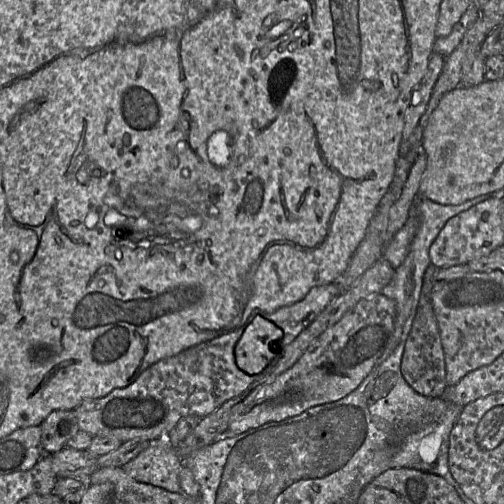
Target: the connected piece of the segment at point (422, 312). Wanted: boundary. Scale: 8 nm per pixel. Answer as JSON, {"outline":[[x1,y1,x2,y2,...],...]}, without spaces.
{"outline":[[430,264,425,271,416,314,409,330,401,365,402,374,407,383,418,394,430,398,442,397,447,388,444,352,431,302,431,295,434,291,434,276,438,270,439,268]]}

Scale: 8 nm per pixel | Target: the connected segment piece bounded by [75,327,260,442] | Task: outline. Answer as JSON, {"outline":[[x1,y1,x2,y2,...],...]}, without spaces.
{"outline":[[241,327,161,359,128,386,116,388,101,398,84,400,75,409,80,430,93,437,114,436,122,442,156,442,164,439,181,418,189,415,203,418,211,414,260,378,260,374,247,374,236,364,235,348,244,330,245,327]]}

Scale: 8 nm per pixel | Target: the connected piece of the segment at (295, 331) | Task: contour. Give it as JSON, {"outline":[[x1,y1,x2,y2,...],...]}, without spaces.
{"outline":[[333,282,312,288,301,301,298,301,289,306,281,307,275,312,259,312,259,315,261,315,261,317,275,323,284,332,282,339,282,350,280,350,280,353,277,358,281,357,284,349,289,344,291,344,297,338,297,336,306,327,308,327,316,319,316,317,329,305,329,303,341,292,342,289,339,283]]}

